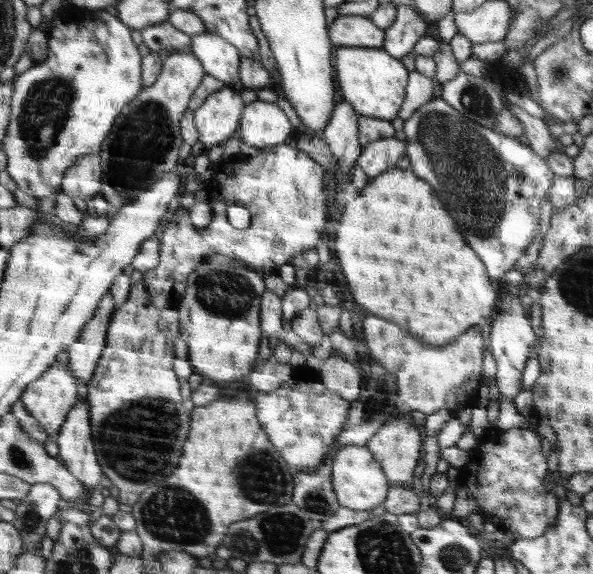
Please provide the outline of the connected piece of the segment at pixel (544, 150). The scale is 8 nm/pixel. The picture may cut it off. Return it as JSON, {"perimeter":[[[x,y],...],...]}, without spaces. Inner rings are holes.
{"perimeter":[[[505,100],[505,107],[512,111],[520,119],[520,123],[524,125],[523,135],[528,139],[528,146],[534,148],[536,155],[543,156],[546,159],[546,156],[552,150],[556,150],[558,142],[552,137],[547,128],[547,119],[534,117],[518,105],[507,100]]]}

